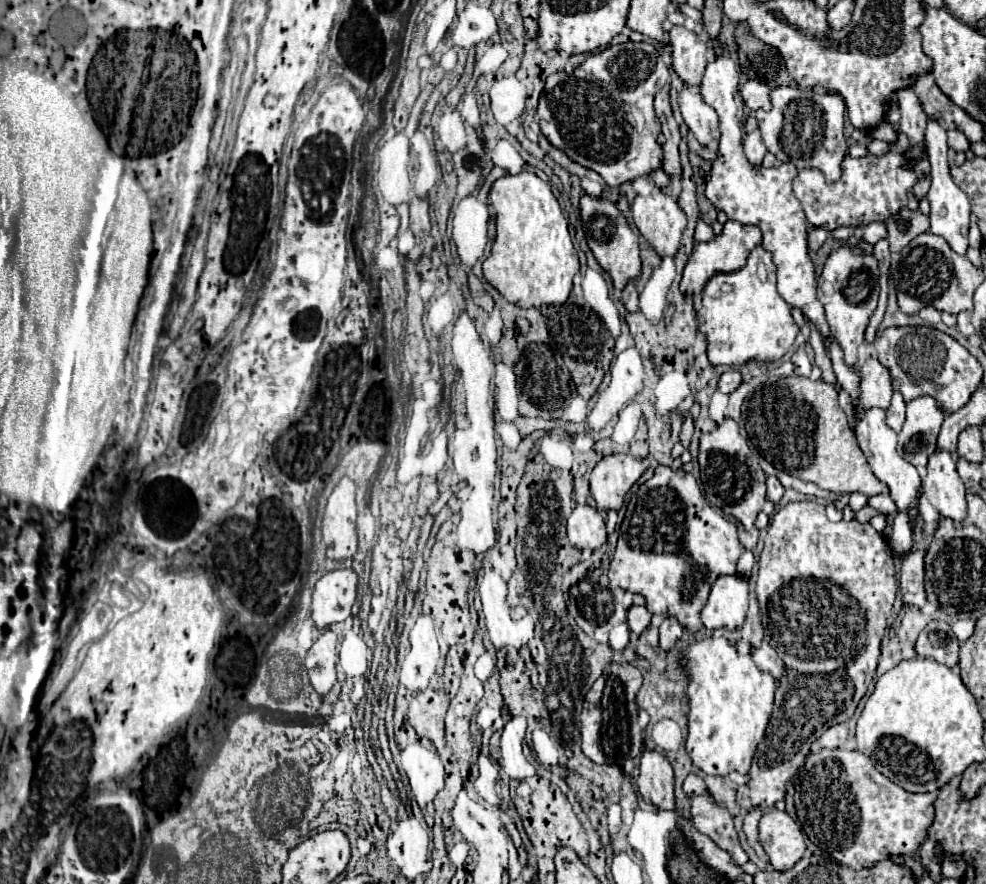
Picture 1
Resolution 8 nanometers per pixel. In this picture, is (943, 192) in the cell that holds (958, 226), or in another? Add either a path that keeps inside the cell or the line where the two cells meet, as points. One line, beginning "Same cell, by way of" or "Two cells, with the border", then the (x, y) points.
Same cell, by way of (952, 207)

